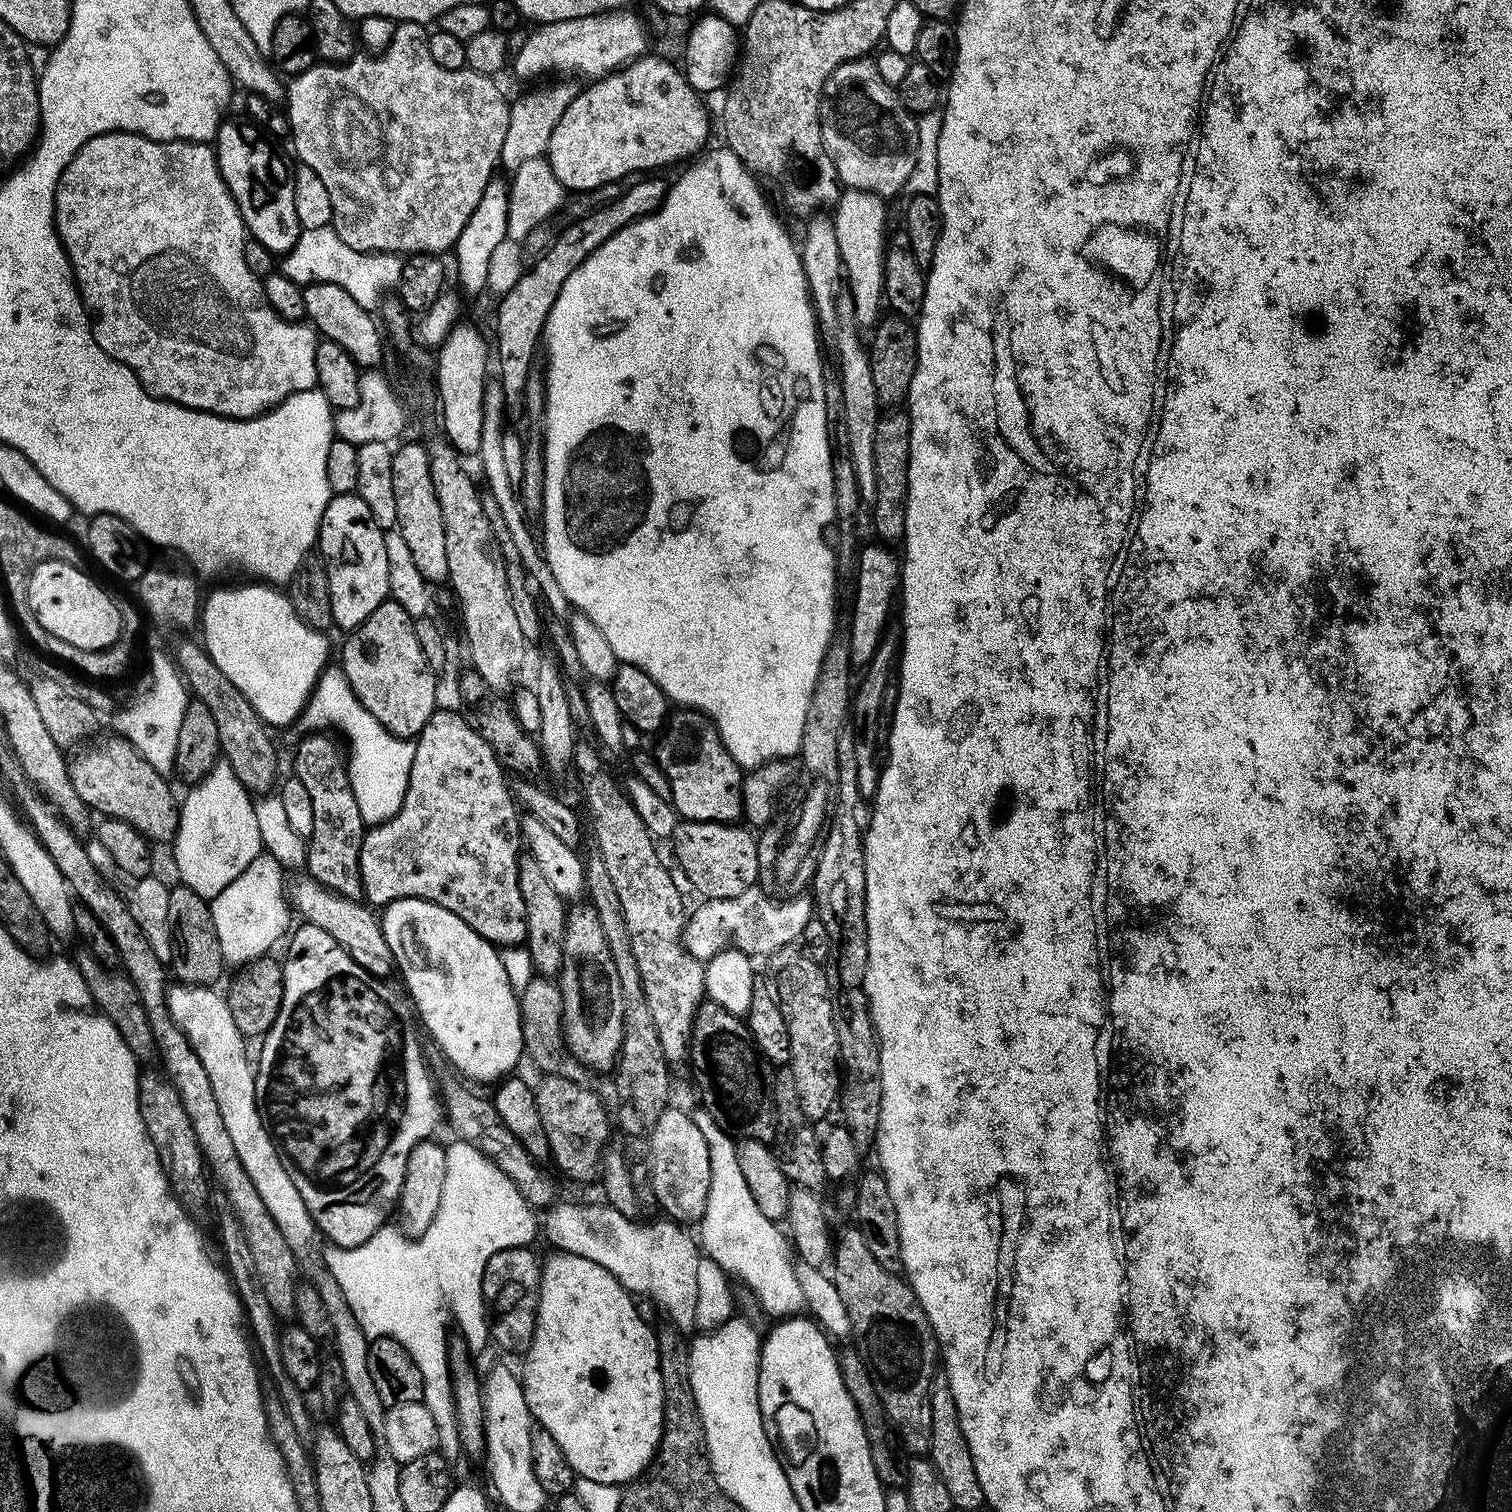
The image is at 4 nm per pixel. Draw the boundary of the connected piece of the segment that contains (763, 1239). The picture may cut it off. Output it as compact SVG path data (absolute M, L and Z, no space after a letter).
M696 1106L689 1111L694 1126L701 1131L710 1150L710 1194L698 1235L703 1253L723 1270L735 1274L752 1288L761 1306L774 1318L787 1318L801 1313L806 1307L805 1295L798 1282L794 1250L789 1237L775 1221L762 1214L746 1184L740 1168L739 1151L735 1139L722 1131L707 1108Z

